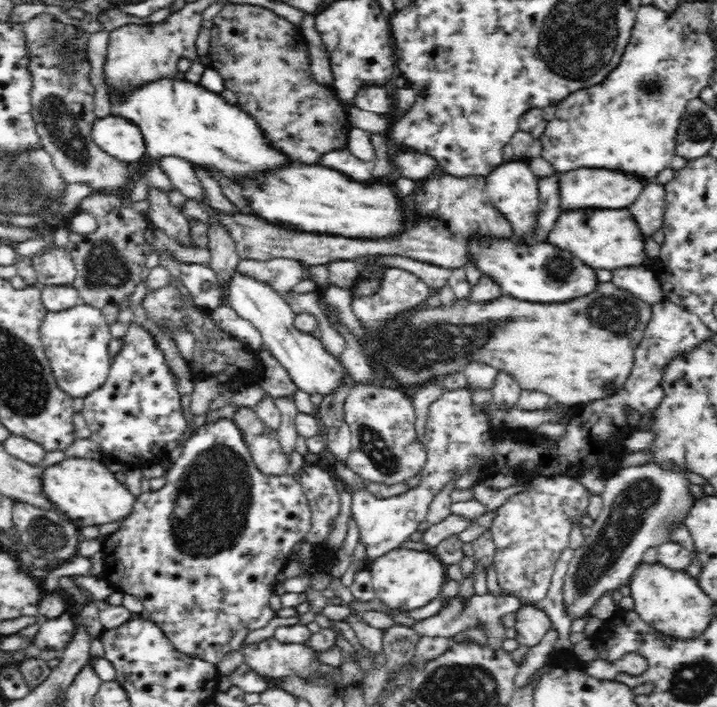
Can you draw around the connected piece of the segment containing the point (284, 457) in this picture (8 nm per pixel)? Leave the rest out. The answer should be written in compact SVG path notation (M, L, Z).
M236 406L236 410L232 412L229 419L240 431L241 439L244 441L245 446L248 447L249 454L262 472L287 476L286 472L288 472L288 466L290 466L290 454L284 449L282 439L280 439L282 436L280 436L278 428L262 421L259 414L251 406Z

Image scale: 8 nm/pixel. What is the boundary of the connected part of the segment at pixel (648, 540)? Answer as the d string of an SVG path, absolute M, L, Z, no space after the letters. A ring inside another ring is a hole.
M653 464L613 469L606 478L603 498L603 508L596 520L590 526L590 534L586 534L582 544L574 548L572 559L562 582L562 606L564 614L570 620L582 620L590 617L594 604L610 590L626 584L629 574L640 562L642 554L648 547L655 547L665 540L665 528L674 520L684 520L685 510L689 507L692 495L688 494L689 482L684 472L660 470Z

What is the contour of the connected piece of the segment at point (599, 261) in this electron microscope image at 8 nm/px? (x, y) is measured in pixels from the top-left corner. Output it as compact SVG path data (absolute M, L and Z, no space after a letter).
M564 207L553 220L546 240L559 248L572 252L588 267L608 269L620 266L649 266L642 253L644 240L641 238L636 221L627 207L592 208Z

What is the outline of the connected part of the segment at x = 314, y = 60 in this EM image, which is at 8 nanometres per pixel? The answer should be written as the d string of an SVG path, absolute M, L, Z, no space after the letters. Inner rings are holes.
M313 15L305 16L302 20L302 31L300 32L307 45L307 55L312 76L327 87L332 84L332 71L329 65L328 52L325 51L321 36L313 27Z

